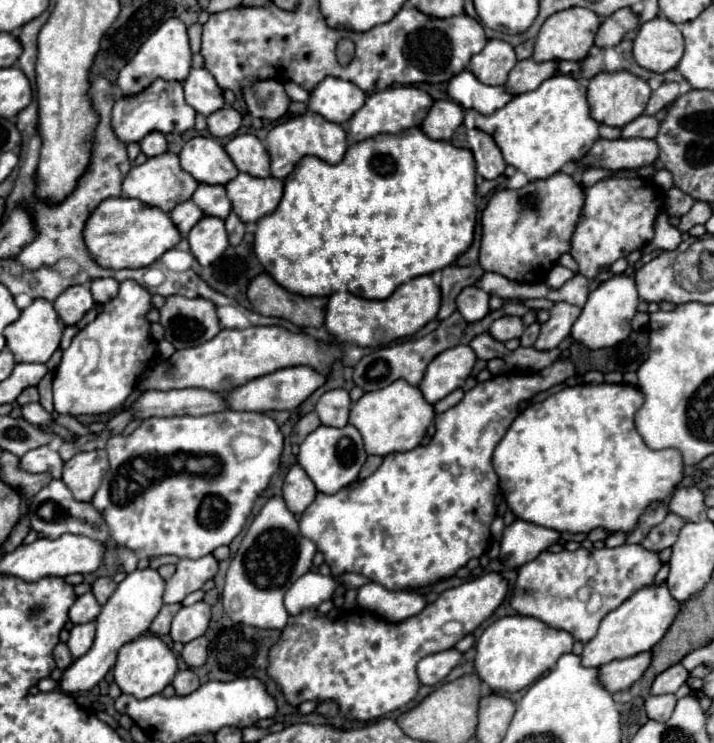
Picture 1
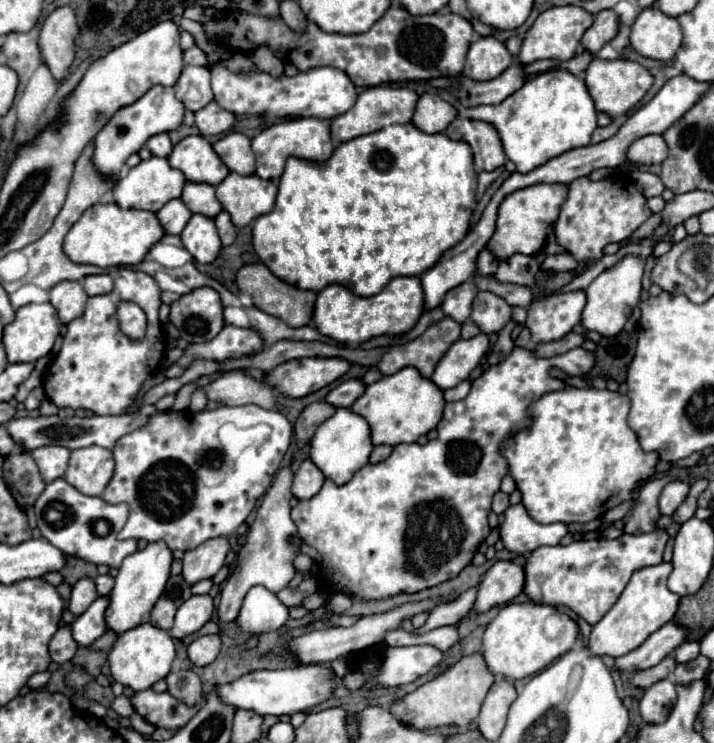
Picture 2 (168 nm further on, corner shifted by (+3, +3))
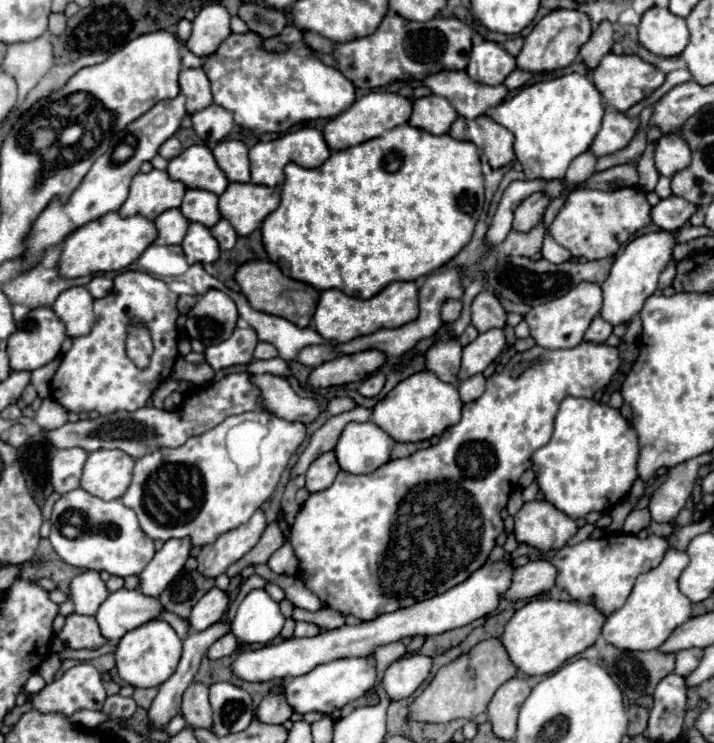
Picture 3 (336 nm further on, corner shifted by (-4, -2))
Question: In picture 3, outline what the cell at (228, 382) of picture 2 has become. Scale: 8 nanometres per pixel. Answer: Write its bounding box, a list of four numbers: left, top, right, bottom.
[252,375,320,423]

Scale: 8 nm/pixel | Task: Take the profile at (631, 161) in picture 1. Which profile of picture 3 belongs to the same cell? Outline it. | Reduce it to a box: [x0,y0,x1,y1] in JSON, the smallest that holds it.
[654,135,692,177]

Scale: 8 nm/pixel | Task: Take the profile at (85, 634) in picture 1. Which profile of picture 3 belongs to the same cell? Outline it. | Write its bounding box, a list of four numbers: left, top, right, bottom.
[96,589,164,641]

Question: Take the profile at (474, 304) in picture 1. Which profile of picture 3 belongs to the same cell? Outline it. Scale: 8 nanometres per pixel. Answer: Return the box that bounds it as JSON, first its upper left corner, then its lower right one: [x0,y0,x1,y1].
[440,299,462,323]

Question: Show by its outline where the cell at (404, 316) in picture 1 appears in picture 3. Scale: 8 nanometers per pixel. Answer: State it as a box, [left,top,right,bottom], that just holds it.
[314,281,418,343]

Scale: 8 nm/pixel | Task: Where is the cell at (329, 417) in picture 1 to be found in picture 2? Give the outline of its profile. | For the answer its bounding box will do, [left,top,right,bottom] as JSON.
[325,380,365,408]

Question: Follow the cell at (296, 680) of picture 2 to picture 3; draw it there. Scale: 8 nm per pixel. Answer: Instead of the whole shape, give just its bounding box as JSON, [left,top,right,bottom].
[282,655,376,713]

